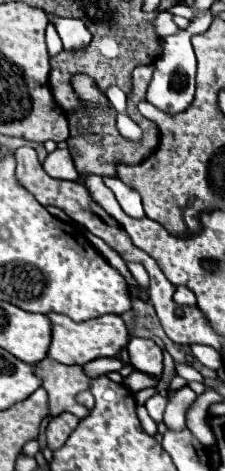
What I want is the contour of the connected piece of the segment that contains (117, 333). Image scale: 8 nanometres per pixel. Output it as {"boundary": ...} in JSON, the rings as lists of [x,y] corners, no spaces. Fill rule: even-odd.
{"boundary":[[[48,314],[48,318],[52,320],[52,338],[54,338],[48,356],[66,366],[74,364],[82,366],[96,358],[116,358],[130,342],[128,328],[120,316],[100,316],[88,322],[74,322],[68,316],[56,316],[56,314]]]}

